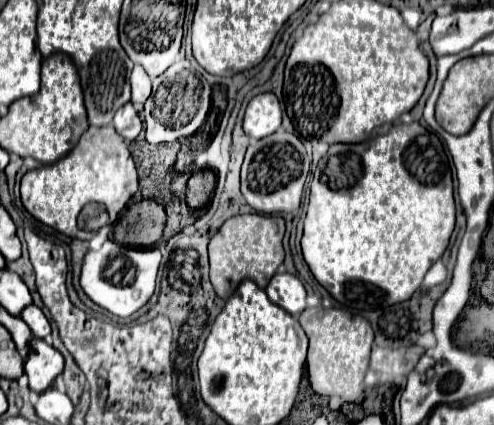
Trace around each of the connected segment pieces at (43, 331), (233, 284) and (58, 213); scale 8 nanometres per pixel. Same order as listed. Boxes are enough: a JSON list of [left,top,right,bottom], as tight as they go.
[[20,304,50,338],[208,214,284,298],[20,126,138,238]]

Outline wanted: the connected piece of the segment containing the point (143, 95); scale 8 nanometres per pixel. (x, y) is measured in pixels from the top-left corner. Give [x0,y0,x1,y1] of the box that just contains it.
[130,66,150,110]

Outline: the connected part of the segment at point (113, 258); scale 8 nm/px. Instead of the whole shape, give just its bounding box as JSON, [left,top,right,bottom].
[80,242,160,318]

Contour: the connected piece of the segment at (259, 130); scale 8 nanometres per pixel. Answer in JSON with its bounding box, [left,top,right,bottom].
[244,94,282,138]

